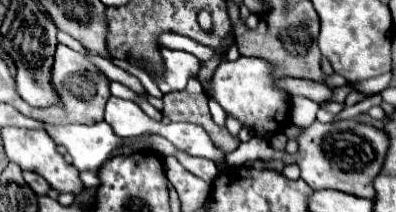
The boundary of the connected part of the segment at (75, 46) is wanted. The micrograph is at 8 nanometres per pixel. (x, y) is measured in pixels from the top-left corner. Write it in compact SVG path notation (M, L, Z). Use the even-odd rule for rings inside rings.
M62 31L57 32L57 41L83 55L92 55L92 53L88 52L88 50L86 50L77 40L74 40L74 38L72 38L70 35Z

